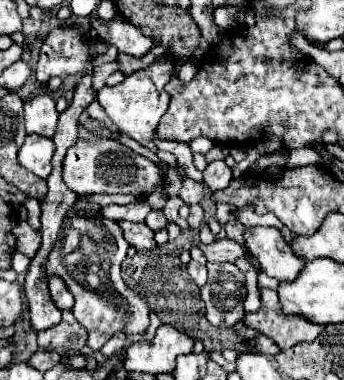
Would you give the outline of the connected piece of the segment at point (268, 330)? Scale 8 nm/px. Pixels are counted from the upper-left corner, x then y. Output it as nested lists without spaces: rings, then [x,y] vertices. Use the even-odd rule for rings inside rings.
[[[261,290],[261,308],[253,314],[245,314],[243,322],[269,336],[281,350],[287,350],[293,344],[305,340],[315,340],[323,332],[321,324],[313,324],[301,318],[289,318],[283,312],[279,316],[279,300],[277,292],[273,290]]]

